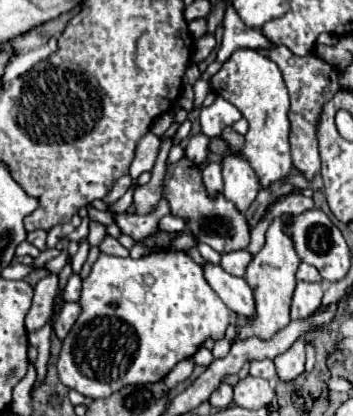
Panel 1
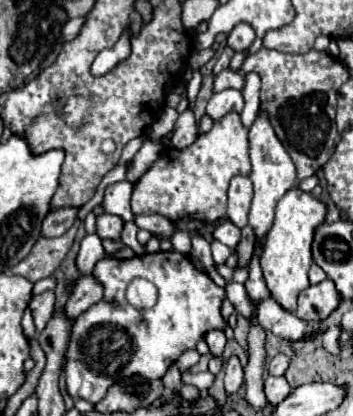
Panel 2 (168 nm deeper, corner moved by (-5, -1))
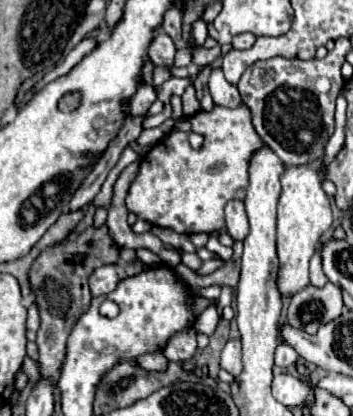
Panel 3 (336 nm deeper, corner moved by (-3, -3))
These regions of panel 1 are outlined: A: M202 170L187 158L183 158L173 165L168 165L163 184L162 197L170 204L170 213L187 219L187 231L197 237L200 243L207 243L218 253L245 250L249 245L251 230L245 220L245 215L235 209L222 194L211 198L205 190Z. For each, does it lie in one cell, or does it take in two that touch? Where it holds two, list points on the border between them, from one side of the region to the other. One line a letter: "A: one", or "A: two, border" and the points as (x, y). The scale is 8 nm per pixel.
A: one

